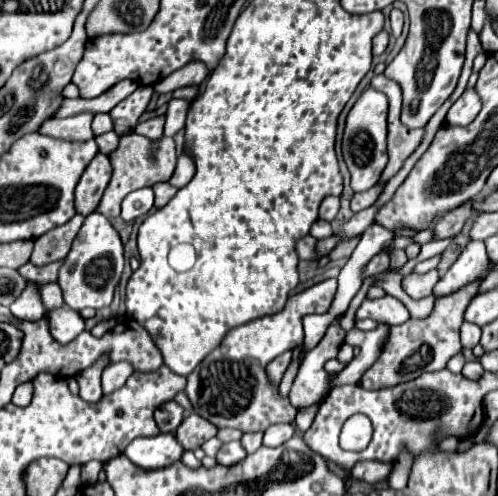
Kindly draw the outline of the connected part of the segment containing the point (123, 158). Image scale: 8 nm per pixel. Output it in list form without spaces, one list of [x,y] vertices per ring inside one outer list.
[[[127,133],[121,137],[121,143],[117,147],[115,153],[109,155],[109,161],[111,161],[111,167],[113,167],[113,175],[111,175],[111,181],[109,185],[105,187],[103,191],[103,197],[97,205],[95,211],[99,211],[101,215],[105,217],[119,217],[119,211],[121,211],[121,201],[125,199],[127,193],[135,191],[135,189],[141,189],[141,187],[153,187],[155,183],[161,183],[161,181],[169,181],[173,171],[175,171],[175,161],[177,161],[177,155],[175,155],[175,143],[171,137],[165,137],[161,139],[155,149],[153,149],[153,159],[149,159],[151,155],[151,143],[137,135],[137,133]]]

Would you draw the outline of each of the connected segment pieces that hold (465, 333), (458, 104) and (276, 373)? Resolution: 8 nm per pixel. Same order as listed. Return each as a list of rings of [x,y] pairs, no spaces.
[[[465,321],[461,325],[461,343],[463,343],[463,347],[473,349],[479,343],[479,339],[481,339],[481,327]]]
[[[471,88],[451,106],[446,115],[446,122],[451,123],[452,126],[465,127],[476,118],[481,108],[482,102],[475,89]]]
[[[285,351],[283,355],[279,355],[277,359],[271,361],[267,373],[269,373],[269,377],[271,377],[271,381],[273,381],[275,385],[279,385],[279,381],[281,381],[281,377],[283,377],[287,365],[291,363],[291,359],[293,359],[293,351]]]

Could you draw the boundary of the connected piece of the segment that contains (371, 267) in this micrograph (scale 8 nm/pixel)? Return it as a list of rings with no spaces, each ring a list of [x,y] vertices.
[[[379,251],[379,253],[365,265],[365,269],[363,269],[363,279],[375,277],[375,275],[387,271],[387,269],[389,269],[389,253]]]

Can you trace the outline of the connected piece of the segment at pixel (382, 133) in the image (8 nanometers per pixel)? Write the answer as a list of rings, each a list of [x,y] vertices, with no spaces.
[[[369,87],[355,101],[345,121],[341,151],[351,173],[351,189],[353,191],[371,189],[379,181],[387,165],[387,97],[383,93]]]

